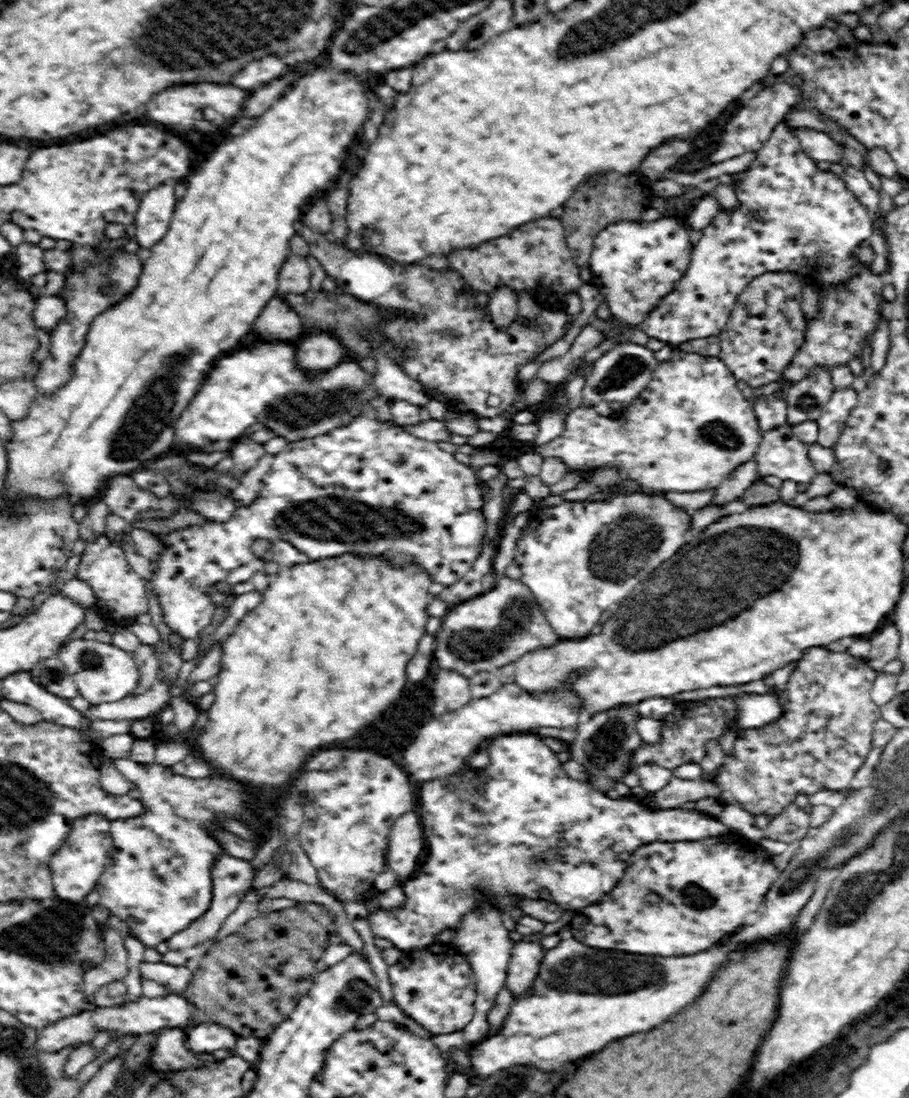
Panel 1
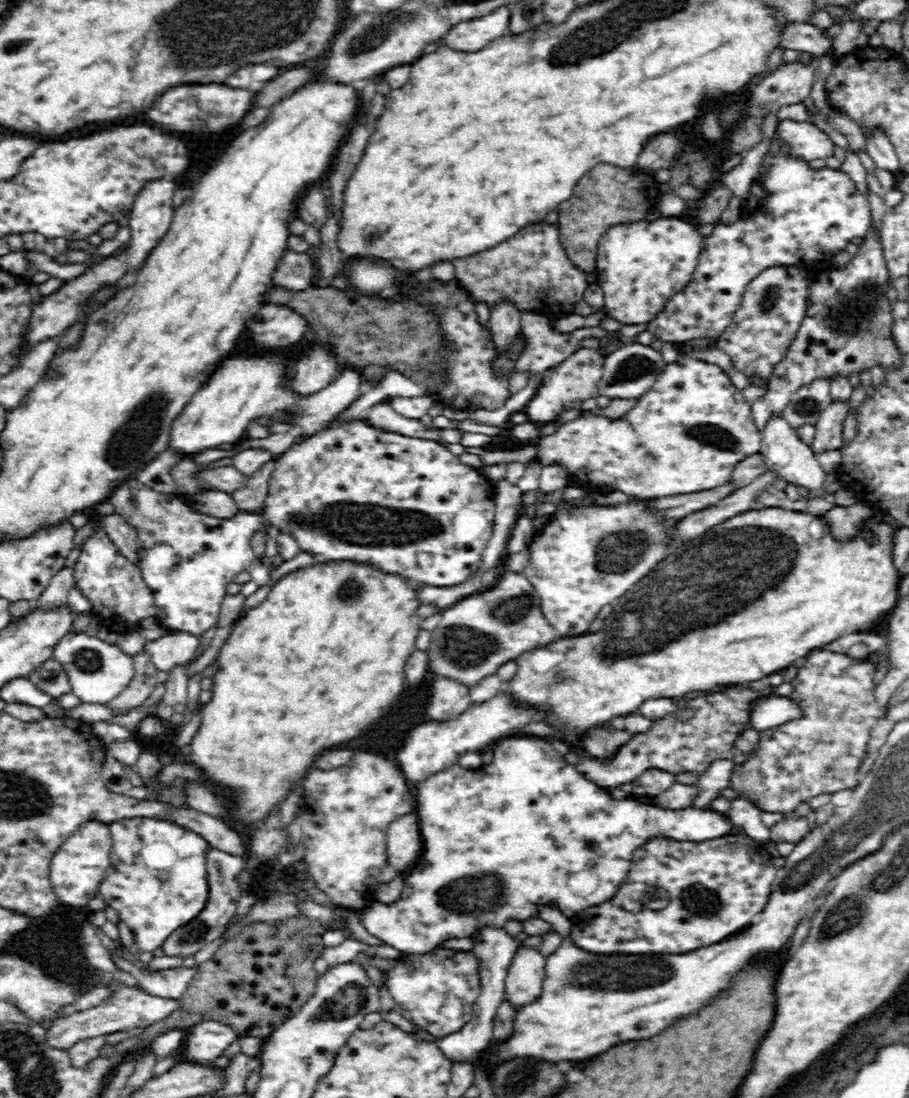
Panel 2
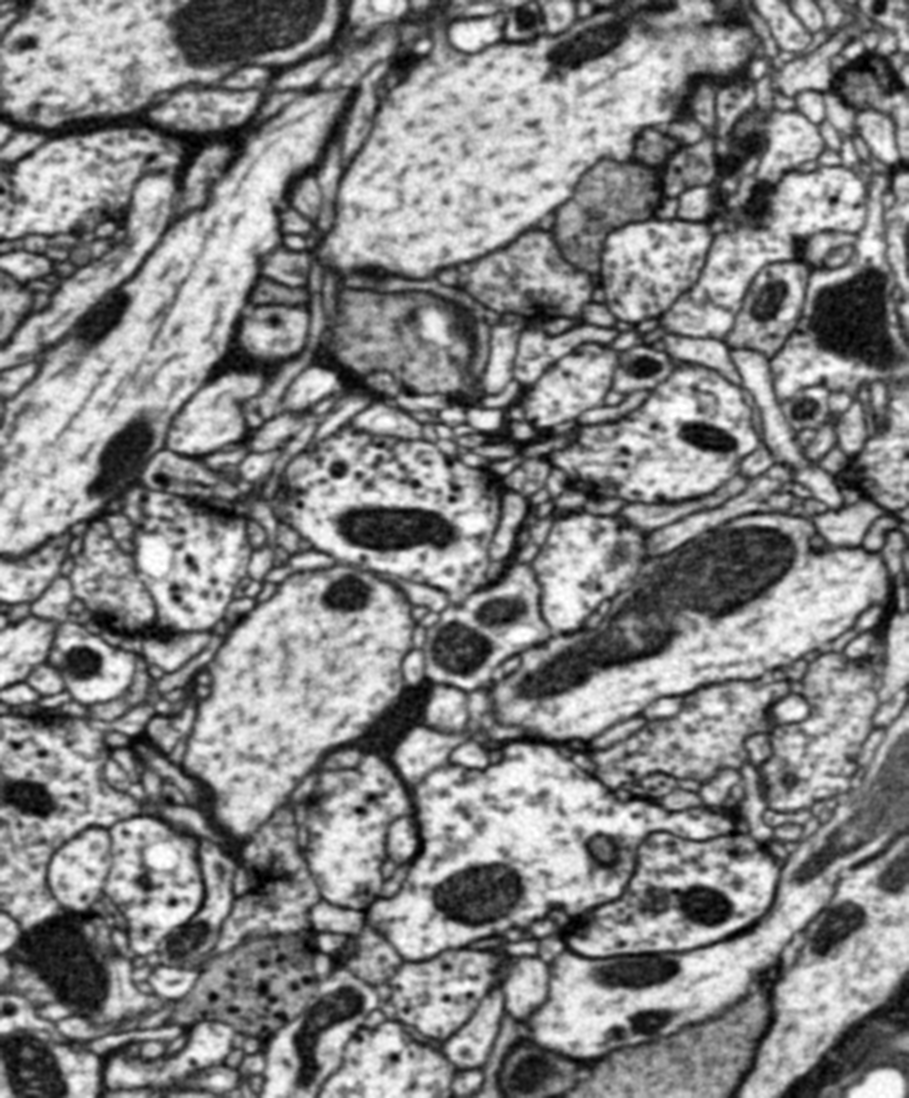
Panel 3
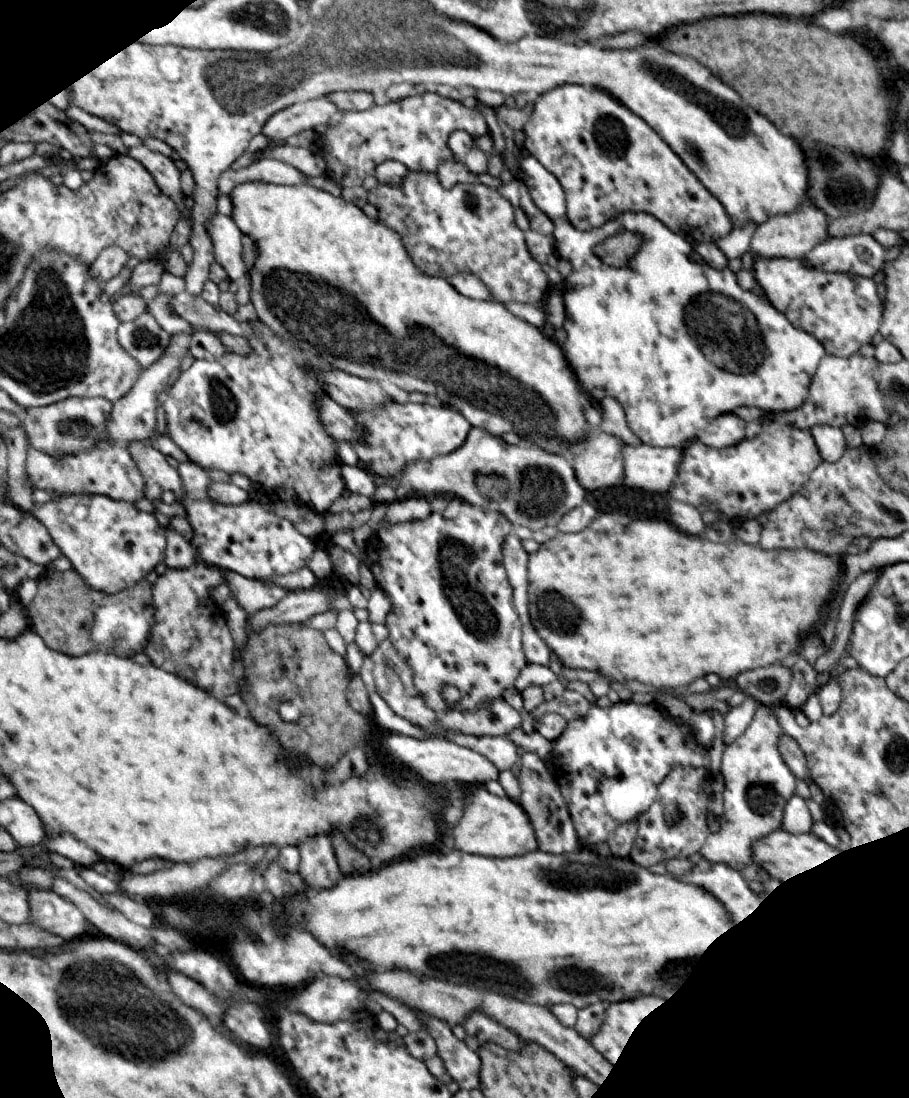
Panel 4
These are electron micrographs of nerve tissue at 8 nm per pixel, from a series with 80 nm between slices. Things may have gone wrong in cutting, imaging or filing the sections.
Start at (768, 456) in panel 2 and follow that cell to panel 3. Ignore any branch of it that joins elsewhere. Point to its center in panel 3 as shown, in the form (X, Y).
(779, 437)

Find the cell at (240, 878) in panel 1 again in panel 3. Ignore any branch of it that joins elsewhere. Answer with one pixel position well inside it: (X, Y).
(198, 937)

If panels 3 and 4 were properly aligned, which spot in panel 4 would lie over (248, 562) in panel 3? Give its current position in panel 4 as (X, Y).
(581, 713)

